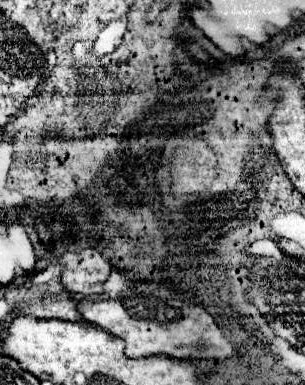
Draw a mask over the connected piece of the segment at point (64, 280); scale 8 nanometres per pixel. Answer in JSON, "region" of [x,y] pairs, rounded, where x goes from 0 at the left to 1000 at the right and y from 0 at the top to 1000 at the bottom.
{"region":[[[311,644],[220,655],[200,665],[200,686],[200,738],[213,743],[213,753],[266,764],[338,758],[338,732],[357,722],[364,706],[351,670]]]}

